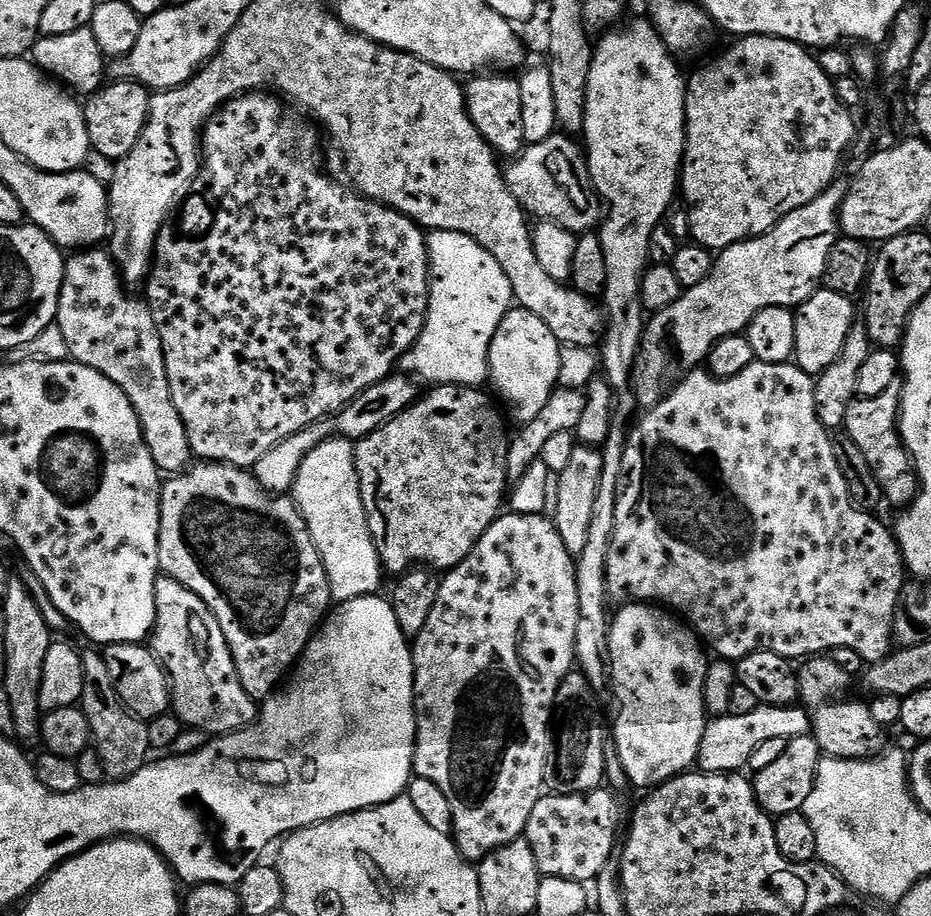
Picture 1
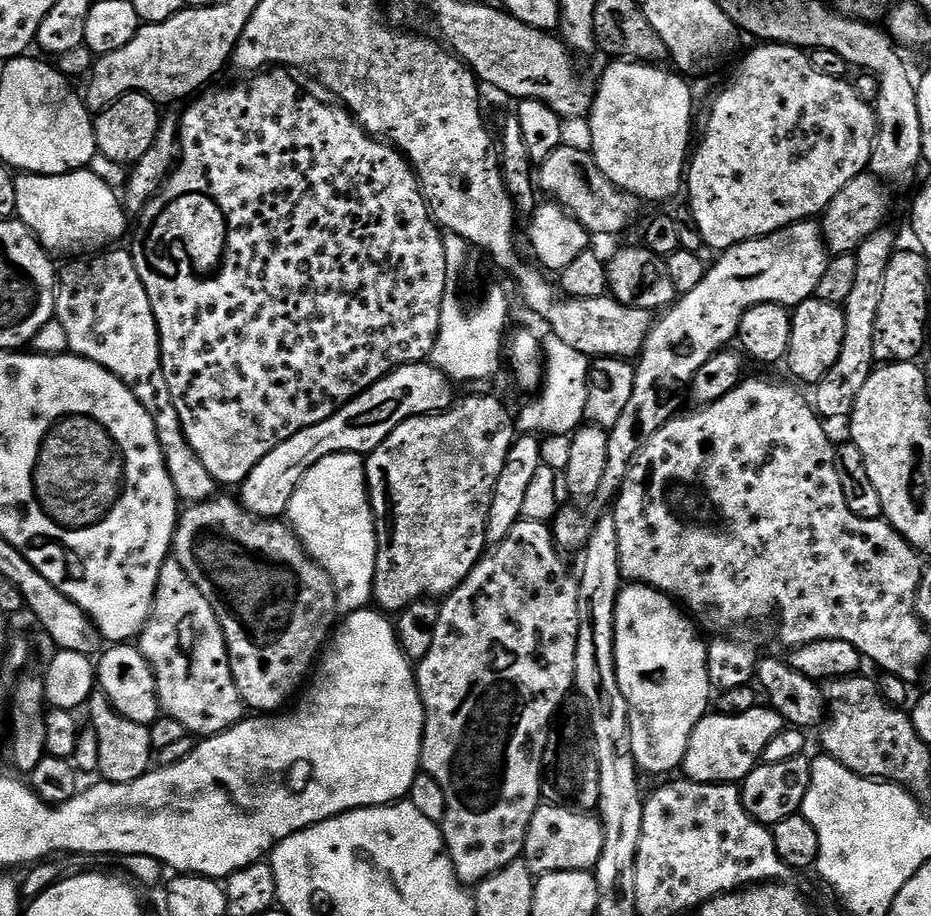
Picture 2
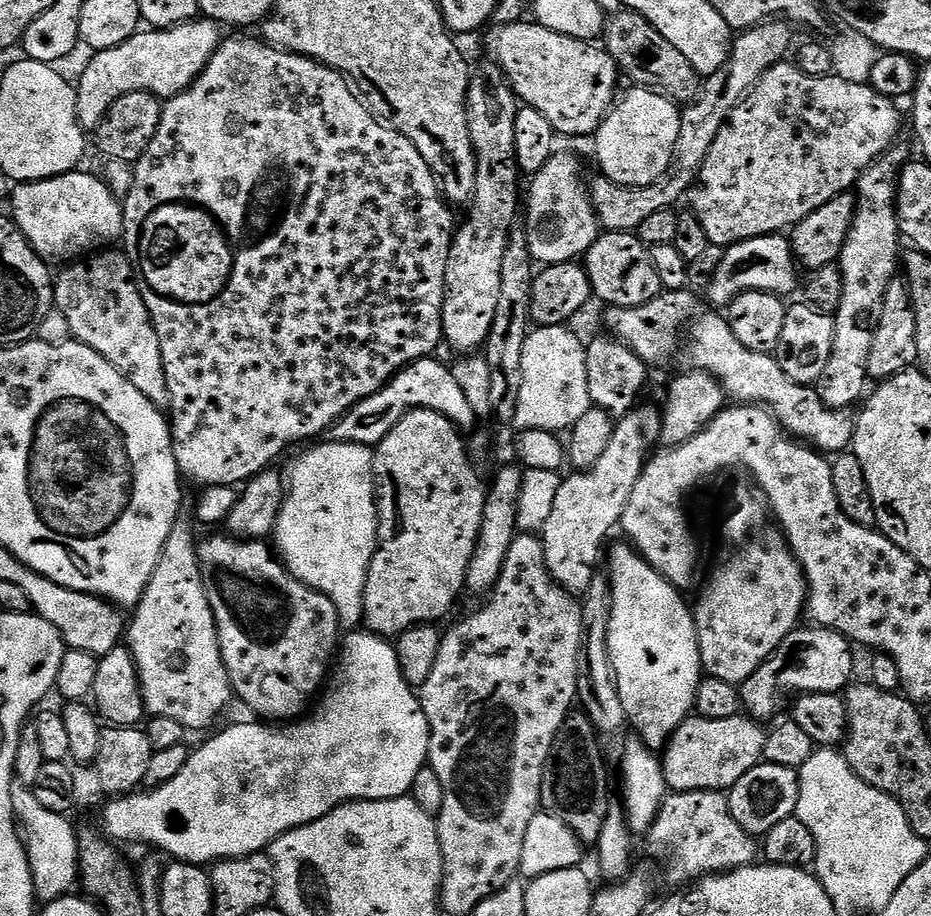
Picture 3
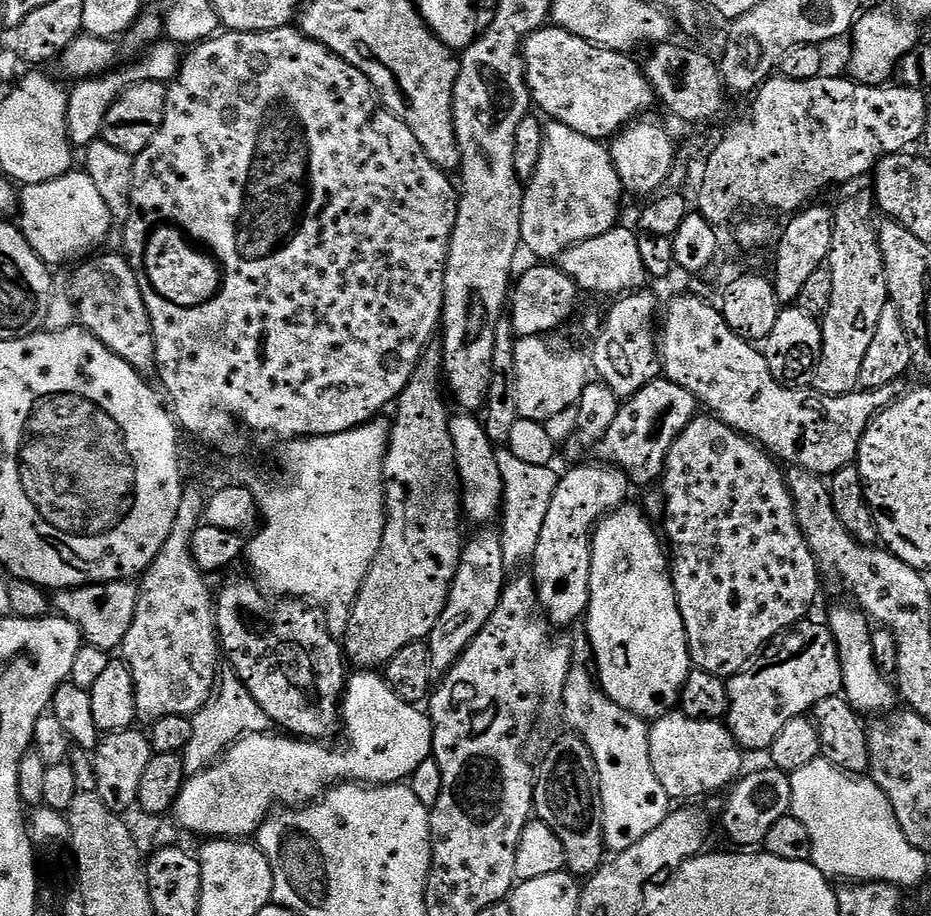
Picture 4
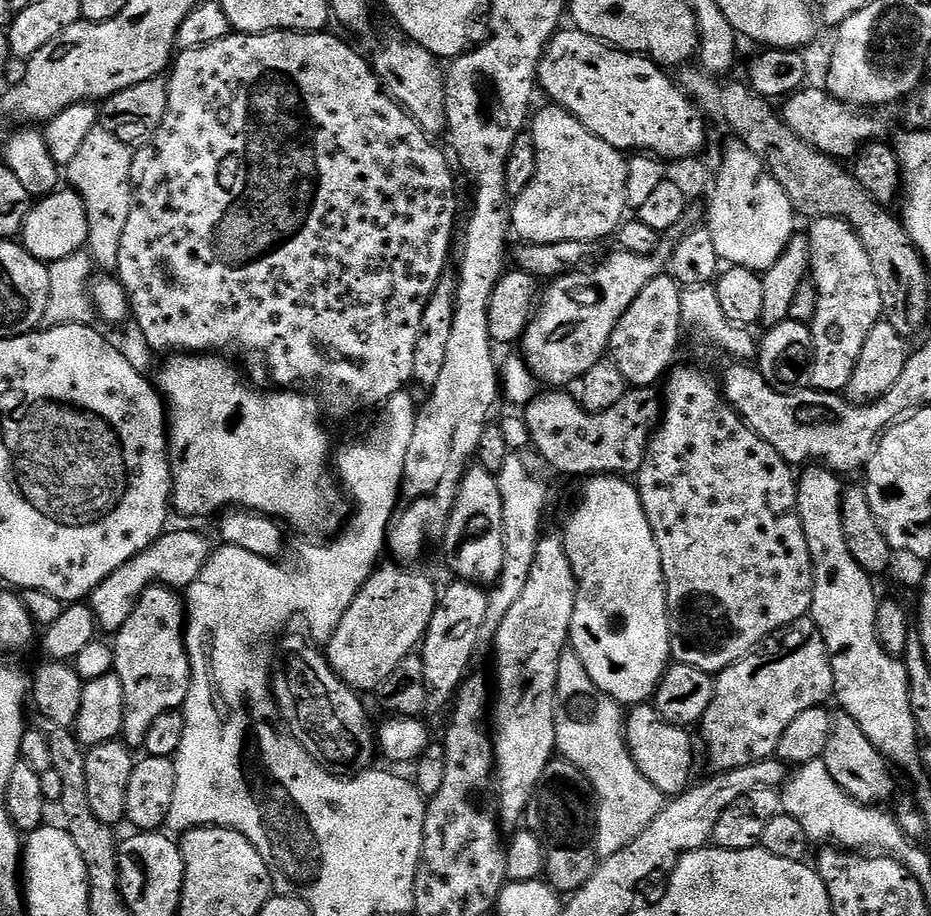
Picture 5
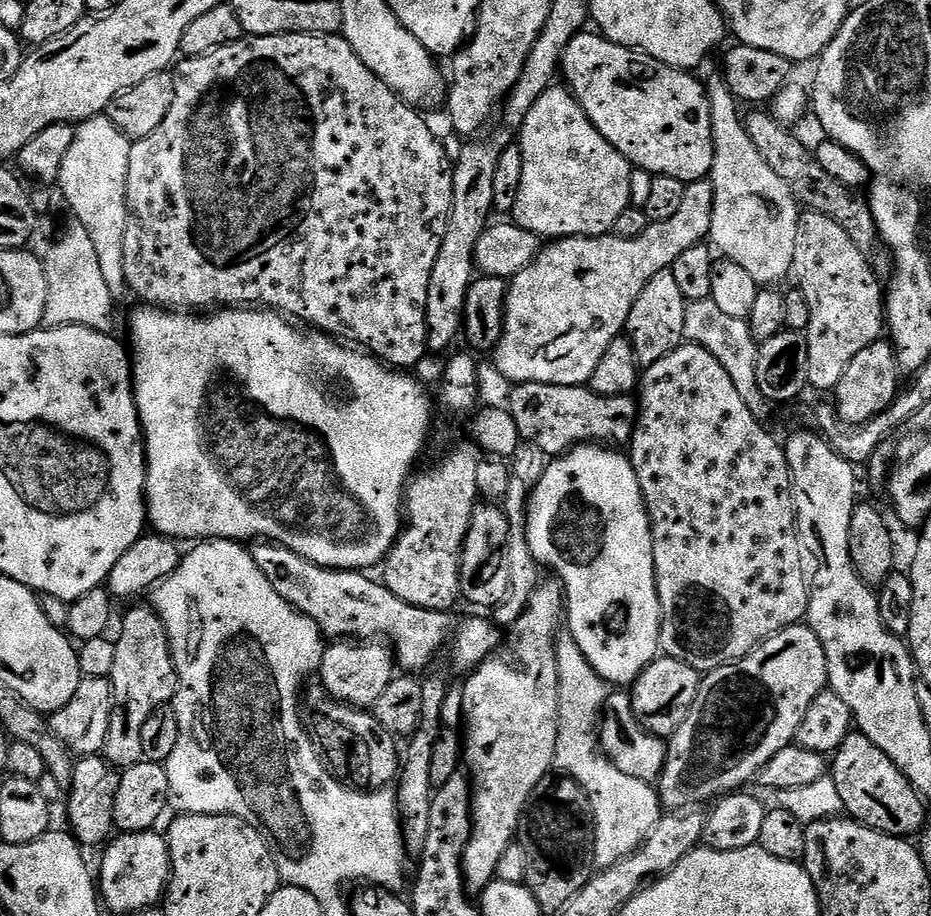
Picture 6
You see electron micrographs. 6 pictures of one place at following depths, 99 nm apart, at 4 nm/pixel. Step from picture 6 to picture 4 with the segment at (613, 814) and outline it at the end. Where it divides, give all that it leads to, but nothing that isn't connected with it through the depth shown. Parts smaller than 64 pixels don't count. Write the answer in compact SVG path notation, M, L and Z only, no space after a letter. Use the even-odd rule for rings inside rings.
M573 663L572 669L566 674L564 687L564 720L567 727L582 737L596 763L600 779L600 805L602 806L602 822L604 823L604 846L609 853L615 854L630 850L634 842L642 842L650 830L658 830L670 811L670 801L662 782L654 775L654 766L650 766L650 748L648 746L649 725L639 716L630 714L622 706L618 706L594 683L594 676L580 665Z

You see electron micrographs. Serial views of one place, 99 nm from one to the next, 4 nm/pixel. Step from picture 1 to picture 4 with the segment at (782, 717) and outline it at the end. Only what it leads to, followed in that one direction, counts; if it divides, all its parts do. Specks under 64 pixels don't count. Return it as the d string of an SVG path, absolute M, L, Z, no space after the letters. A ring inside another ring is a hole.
M673 710L667 716L651 721L648 746L650 766L654 766L654 775L662 782L672 802L696 802L699 796L723 793L745 771L745 753L732 737L727 723L719 720L695 720Z

